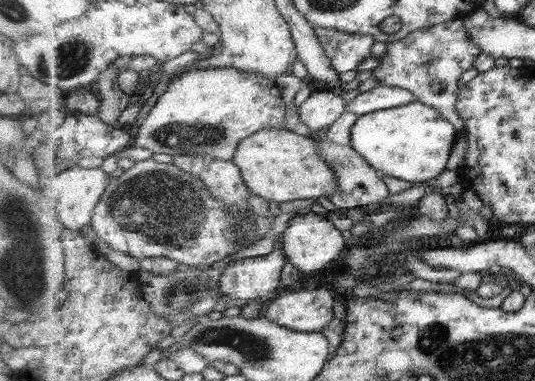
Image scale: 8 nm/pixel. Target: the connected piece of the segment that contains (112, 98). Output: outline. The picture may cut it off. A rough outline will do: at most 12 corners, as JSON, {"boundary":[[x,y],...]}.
{"boundary":[[111,66],[96,80],[101,101],[97,115],[123,128],[120,117],[130,97]]}

